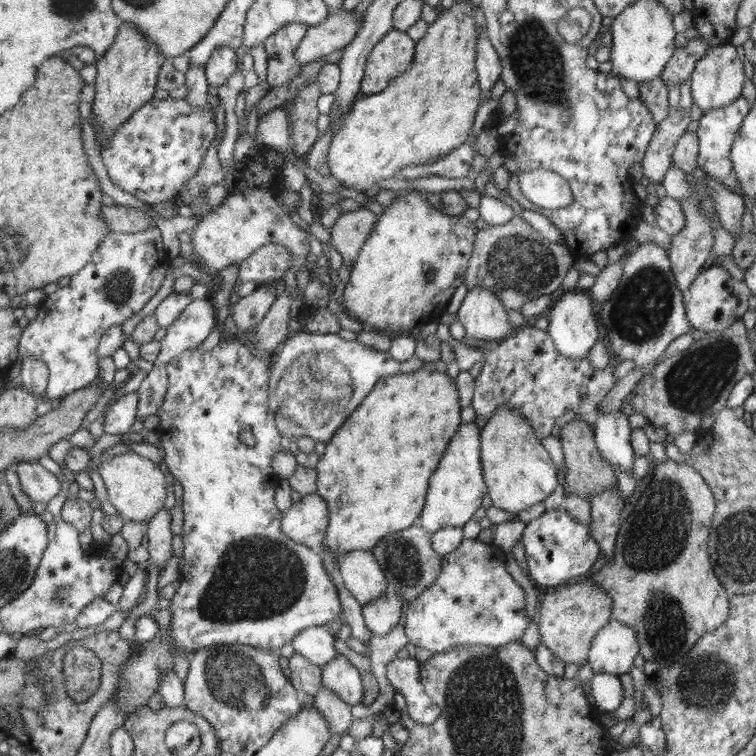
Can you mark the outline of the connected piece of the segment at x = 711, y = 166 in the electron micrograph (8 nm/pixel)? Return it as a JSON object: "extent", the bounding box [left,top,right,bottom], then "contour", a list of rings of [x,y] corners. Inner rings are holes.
{"extent":[695,96,751,198],"contour":[[[742,96],[728,106],[704,111],[699,119],[699,126],[695,131],[699,143],[698,166],[704,170],[707,176],[725,184],[730,190],[737,192],[744,198],[746,198],[746,195],[741,192],[732,161],[730,160],[730,150],[732,145],[734,145],[738,129],[744,117],[749,113],[750,107],[751,105],[748,104],[746,98]]]}

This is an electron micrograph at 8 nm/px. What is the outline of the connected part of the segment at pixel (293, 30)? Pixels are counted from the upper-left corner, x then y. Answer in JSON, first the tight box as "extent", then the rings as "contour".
{"extent":[264,22,308,88],"contour":[[[293,22],[275,30],[264,42],[268,53],[267,83],[274,88],[294,80],[301,72],[301,64],[295,59],[295,50],[308,25]]]}

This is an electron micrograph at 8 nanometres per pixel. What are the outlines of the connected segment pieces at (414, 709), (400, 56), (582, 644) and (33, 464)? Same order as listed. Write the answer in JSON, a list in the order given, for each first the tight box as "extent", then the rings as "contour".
[{"extent":[387,657,441,724],"contour":[[[396,657],[387,666],[387,679],[401,692],[412,720],[432,724],[441,713],[439,706],[426,694],[420,678],[419,662],[413,658]]]},{"extent":[361,29,416,95],"contour":[[[390,29],[370,51],[361,80],[361,95],[378,94],[398,75],[408,70],[416,42],[404,31]]]},{"extent":[538,578,613,667],"contour":[[[593,578],[563,590],[558,589],[554,593],[546,591],[539,609],[538,628],[542,634],[541,642],[553,652],[558,661],[581,667],[588,660],[593,637],[613,620],[611,608],[610,595],[601,586],[597,586]]]},{"extent":[16,460,62,503],"contour":[[[36,460],[19,462],[16,474],[20,479],[22,492],[37,503],[49,503],[62,489],[62,484],[56,475],[42,467]]]}]

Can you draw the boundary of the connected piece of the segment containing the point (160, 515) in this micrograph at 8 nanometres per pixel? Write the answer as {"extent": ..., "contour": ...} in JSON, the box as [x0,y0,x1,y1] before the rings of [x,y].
{"extent":[146,509,172,572],"contour":[[[160,509],[150,522],[146,534],[148,534],[148,552],[150,559],[147,564],[156,564],[159,572],[166,566],[168,559],[172,557],[172,531],[170,531],[171,516],[169,510]]]}

